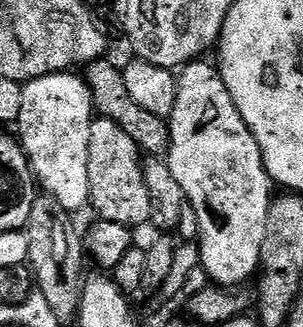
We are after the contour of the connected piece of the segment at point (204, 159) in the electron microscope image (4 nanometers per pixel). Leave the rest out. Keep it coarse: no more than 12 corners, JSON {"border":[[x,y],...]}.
{"border":[[212,64],[175,81],[165,161],[198,266],[260,266],[273,184]]}

